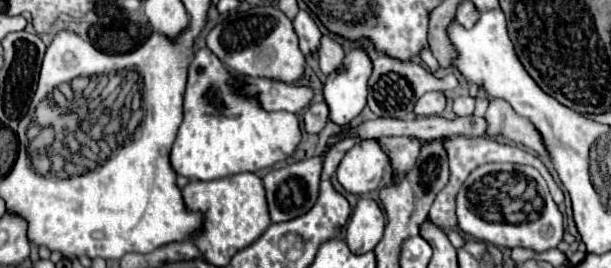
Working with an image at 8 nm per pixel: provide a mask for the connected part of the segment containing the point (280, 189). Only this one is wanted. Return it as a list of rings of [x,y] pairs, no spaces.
[[[325,150],[319,156],[313,156],[309,160],[301,160],[295,164],[289,164],[279,170],[271,170],[263,178],[263,186],[267,190],[267,202],[269,202],[269,214],[273,222],[285,222],[293,220],[301,214],[305,214],[319,196],[319,178],[321,178],[321,164],[325,158]]]

